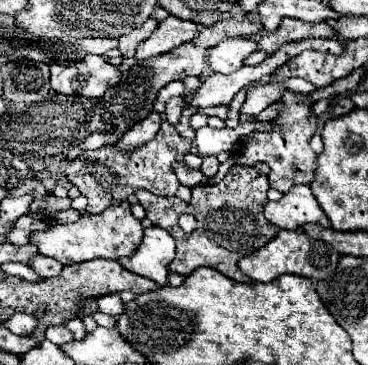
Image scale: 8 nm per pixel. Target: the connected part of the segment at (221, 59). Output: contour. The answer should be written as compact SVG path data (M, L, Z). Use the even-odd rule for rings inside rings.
M225 39L209 49L207 63L215 73L233 73L243 65L243 59L257 49L249 39Z

